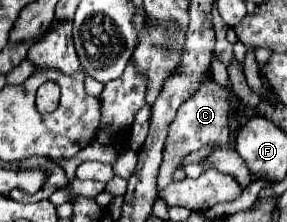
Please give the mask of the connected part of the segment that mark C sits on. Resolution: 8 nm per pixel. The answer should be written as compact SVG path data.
M207 80L205 84L199 86L199 90L181 104L177 110L175 120L169 124L167 138L165 138L165 148L163 148L163 164L159 168L159 180L157 184L163 188L173 182L173 172L181 168L181 162L187 154L197 152L209 142L215 142L217 146L225 146L231 140L229 126L227 126L227 114L229 114L229 96L227 88L219 86L215 80Z

